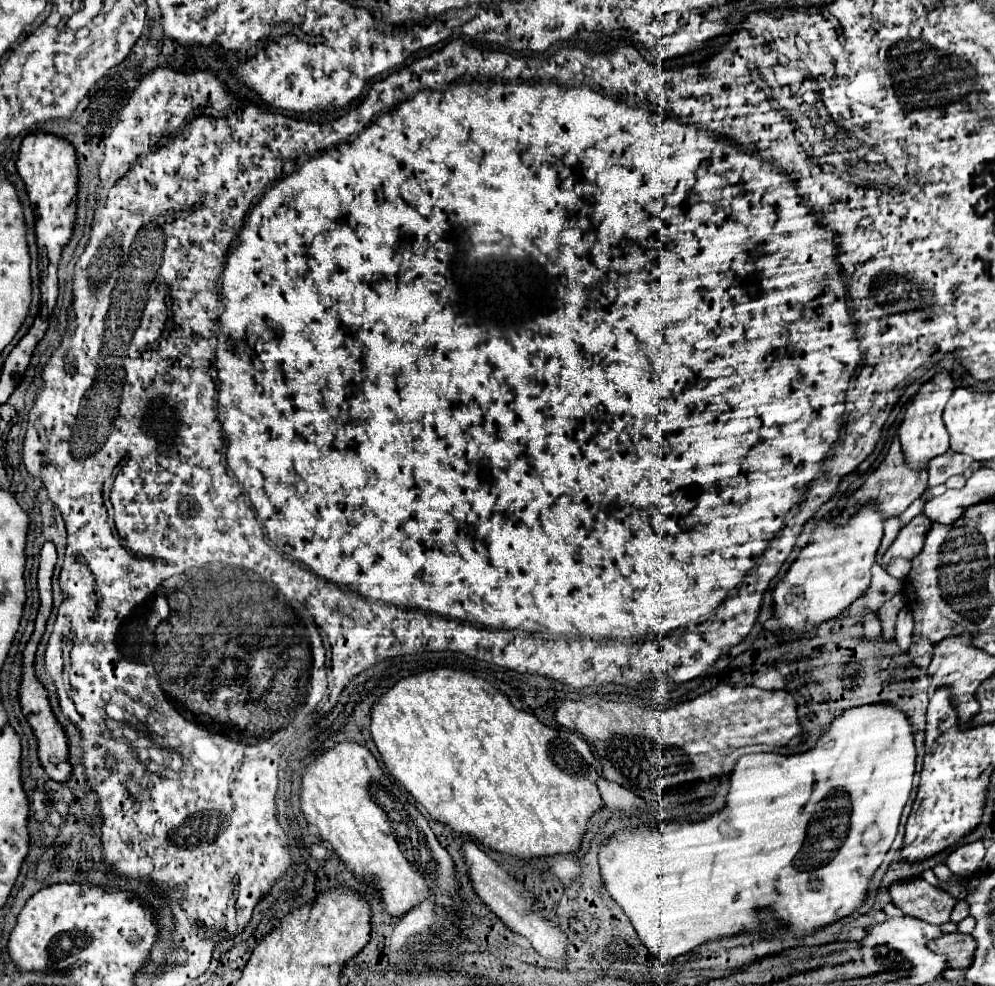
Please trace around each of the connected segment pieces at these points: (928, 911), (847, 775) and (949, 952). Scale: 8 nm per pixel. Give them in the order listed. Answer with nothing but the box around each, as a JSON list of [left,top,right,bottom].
[[888,877,956,925],[598,701,914,961],[927,932,976,969]]

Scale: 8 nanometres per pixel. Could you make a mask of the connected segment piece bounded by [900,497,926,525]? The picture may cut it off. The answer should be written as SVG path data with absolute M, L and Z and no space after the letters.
M918 497L906 511L904 511L904 515L900 515L900 519L902 519L902 525L906 525L908 521L912 521L916 515L920 515L922 513L922 509L924 509L924 505L926 505L926 499L924 497Z

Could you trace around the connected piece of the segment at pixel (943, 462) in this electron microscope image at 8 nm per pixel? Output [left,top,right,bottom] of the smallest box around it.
[928,451,974,489]

